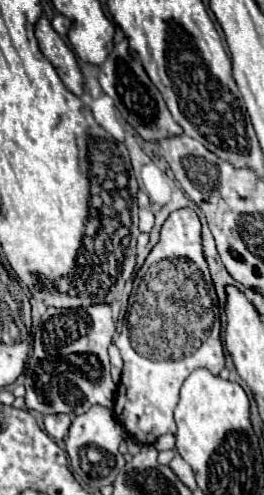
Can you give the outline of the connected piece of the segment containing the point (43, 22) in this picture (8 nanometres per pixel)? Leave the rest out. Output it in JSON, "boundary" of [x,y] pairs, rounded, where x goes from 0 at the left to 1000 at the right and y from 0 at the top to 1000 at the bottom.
{"boundary":[[[159,32],[136,44],[129,69],[136,69],[136,81],[144,81],[152,105],[212,137],[212,145],[235,158],[235,166],[250,170],[250,178],[265,186],[280,186],[288,194],[303,194],[318,166],[311,166],[311,149],[303,149],[303,133],[288,125],[288,113],[242,89],[242,81],[205,65],[205,57],[197,57],[197,48],[174,32]]]}

